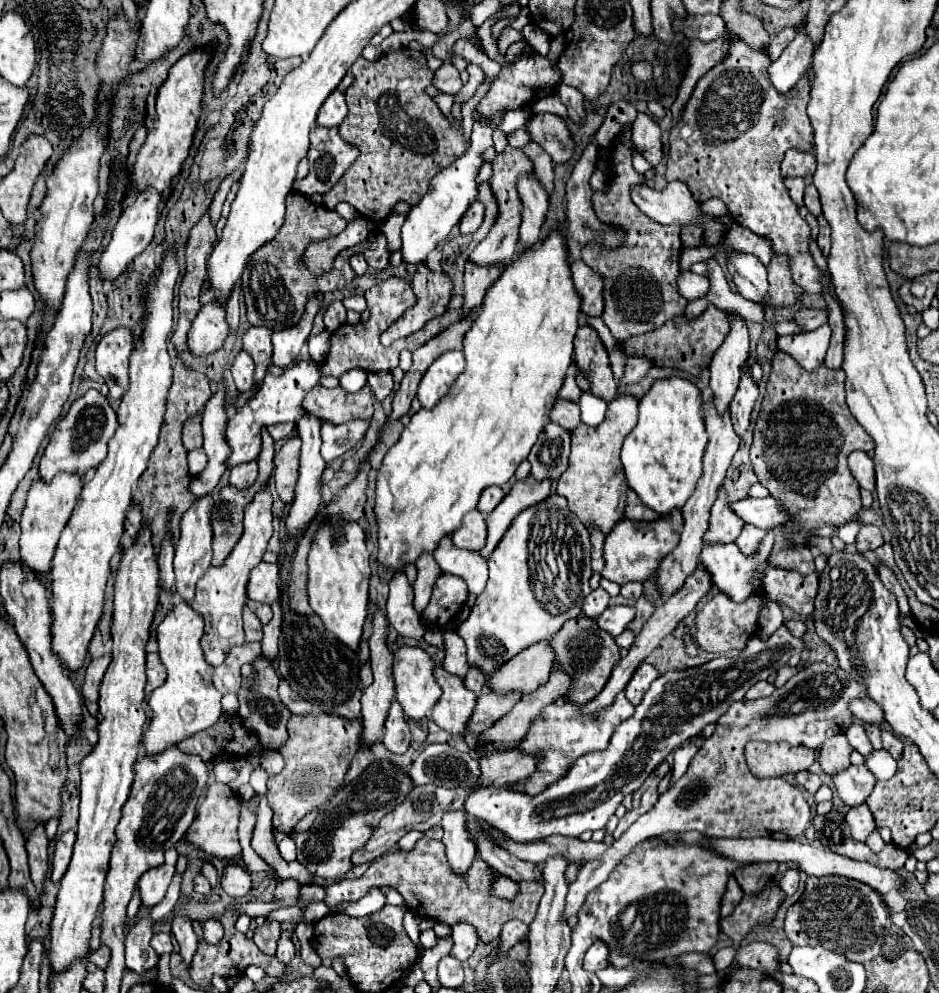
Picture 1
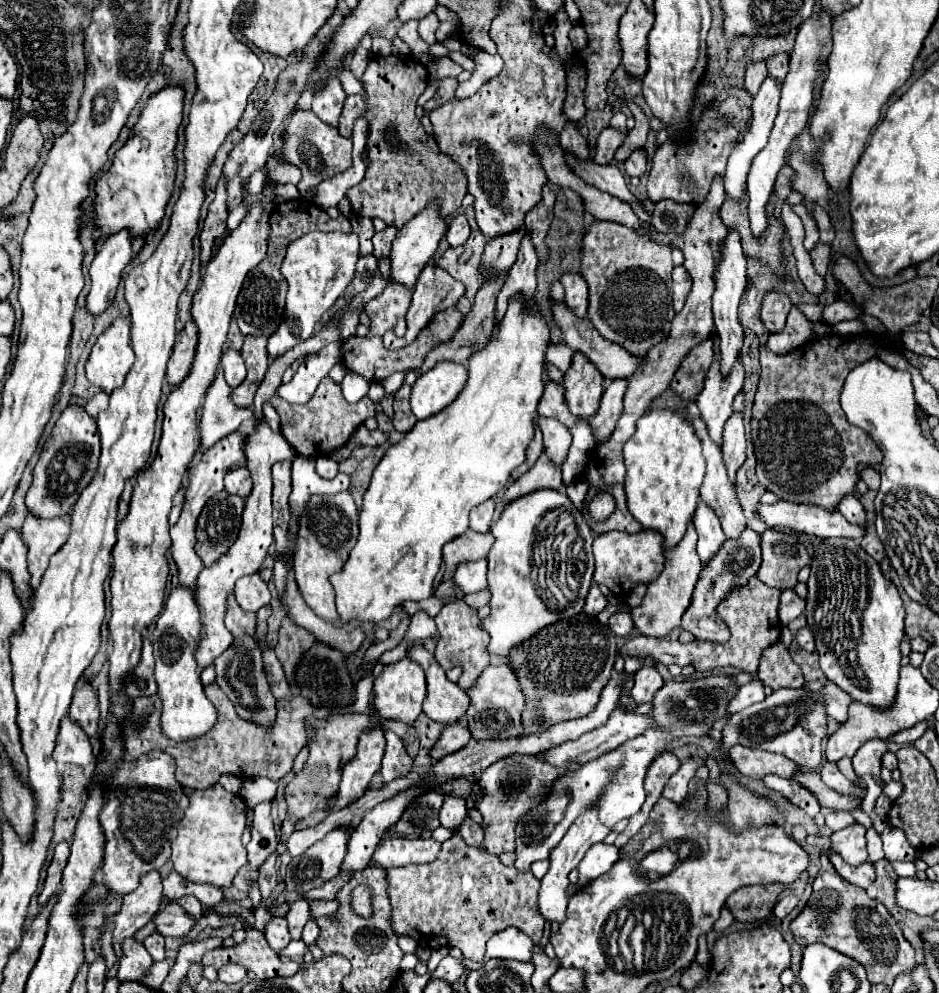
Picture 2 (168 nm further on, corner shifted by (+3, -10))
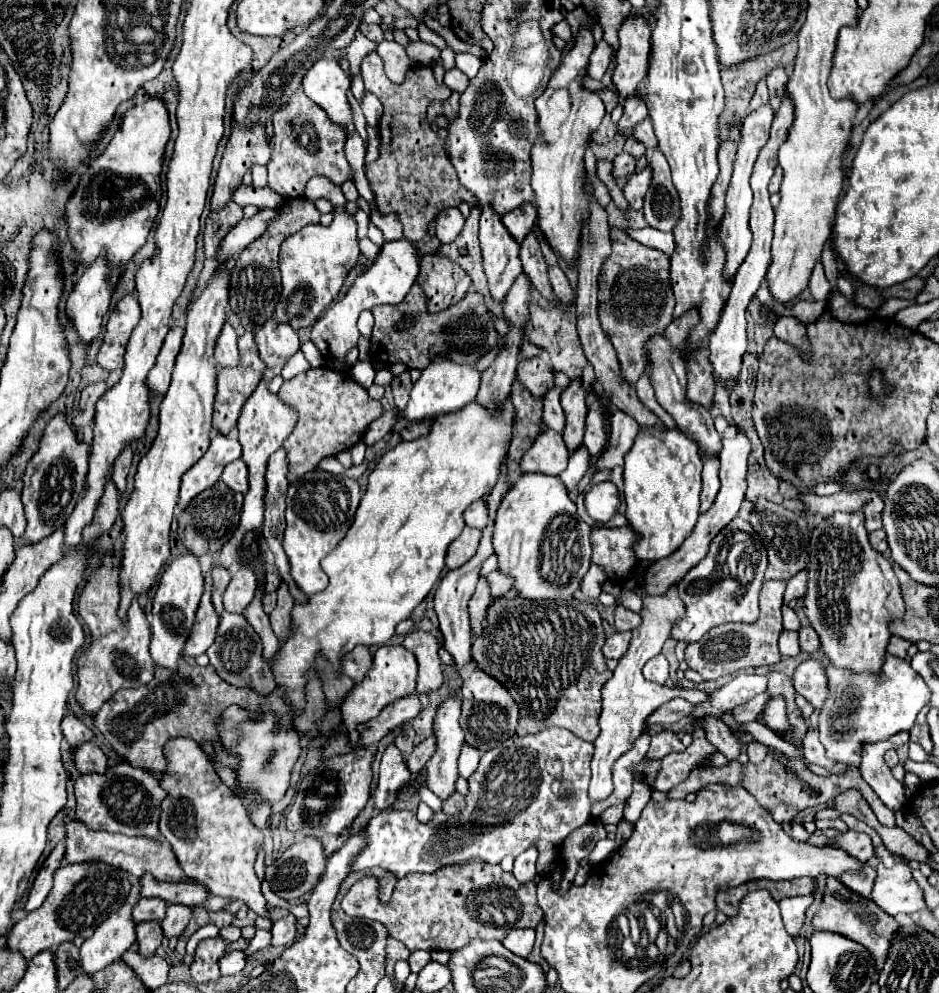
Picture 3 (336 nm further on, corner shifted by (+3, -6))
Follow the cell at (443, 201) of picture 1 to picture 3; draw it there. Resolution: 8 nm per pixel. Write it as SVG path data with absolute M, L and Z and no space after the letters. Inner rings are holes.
M395 240L395 242L385 242L381 246L379 256L375 262L355 278L347 294L337 300L315 324L311 330L311 342L323 352L323 356L331 356L343 364L343 370L349 370L351 364L345 360L347 352L357 346L359 340L359 330L357 330L357 318L363 310L371 310L375 304L399 304L409 288L415 284L419 272L419 256L415 252L415 246L409 240Z

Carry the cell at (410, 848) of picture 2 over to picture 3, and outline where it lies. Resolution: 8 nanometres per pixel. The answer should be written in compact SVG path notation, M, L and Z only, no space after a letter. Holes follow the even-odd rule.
M739 674L729 684L725 684L721 690L711 694L711 702L705 702L701 706L693 706L683 698L673 698L673 700L661 704L655 712L651 712L651 716L647 716L647 724L645 724L639 740L635 740L635 746L631 746L615 762L615 768L611 770L613 786L615 786L613 794L599 804L591 802L588 796L588 786L591 780L590 762L594 753L593 742L575 736L567 728L555 728L555 726L543 728L539 734L533 734L533 736L523 736L523 738L513 736L511 740L505 740L499 748L487 750L481 756L479 768L469 778L469 792L465 796L465 808L459 816L447 816L445 812L437 812L437 814L433 814L433 818L427 824L421 824L411 810L385 810L385 812L375 814L365 828L365 846L355 854L355 858L351 862L351 872L363 872L365 868L383 868L399 880L411 872L435 872L437 868L443 868L447 864L465 864L467 860L483 860L487 864L499 864L503 860L503 856L515 858L521 852L525 852L527 848L535 846L539 852L539 860L537 860L539 878L547 878L553 884L553 892L557 892L559 882L563 878L563 870L565 870L565 862L561 860L561 854L559 854L563 840L573 830L587 824L589 820L599 818L599 814L605 808L609 808L613 804L621 804L631 796L631 788L633 788L631 766L645 758L649 740L651 740L649 732L651 732L653 724L669 726L669 724L679 722L685 716L699 718L699 716L703 716L703 712L719 718L723 710L733 710L735 706L749 702L751 698L755 698L757 694L763 694L765 690L767 690L767 676Z

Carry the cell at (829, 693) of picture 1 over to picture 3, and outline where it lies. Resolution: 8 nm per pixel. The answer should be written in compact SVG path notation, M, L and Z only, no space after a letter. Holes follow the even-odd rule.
M773 698L767 708L765 708L765 720L769 728L783 730L787 728L787 716L785 716L785 700L783 698Z

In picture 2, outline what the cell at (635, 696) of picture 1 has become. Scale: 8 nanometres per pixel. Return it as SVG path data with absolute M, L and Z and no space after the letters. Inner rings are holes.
M639 668L635 672L635 684L631 688L631 700L637 704L651 702L653 694L663 686L663 680L655 668Z

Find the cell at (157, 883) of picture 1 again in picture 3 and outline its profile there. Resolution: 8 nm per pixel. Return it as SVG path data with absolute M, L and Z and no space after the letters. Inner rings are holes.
M133 884L127 902L121 910L113 912L103 924L89 936L81 952L81 966L87 974L95 974L103 970L107 964L119 960L135 942L135 922L131 920L131 908L141 898L139 884Z

